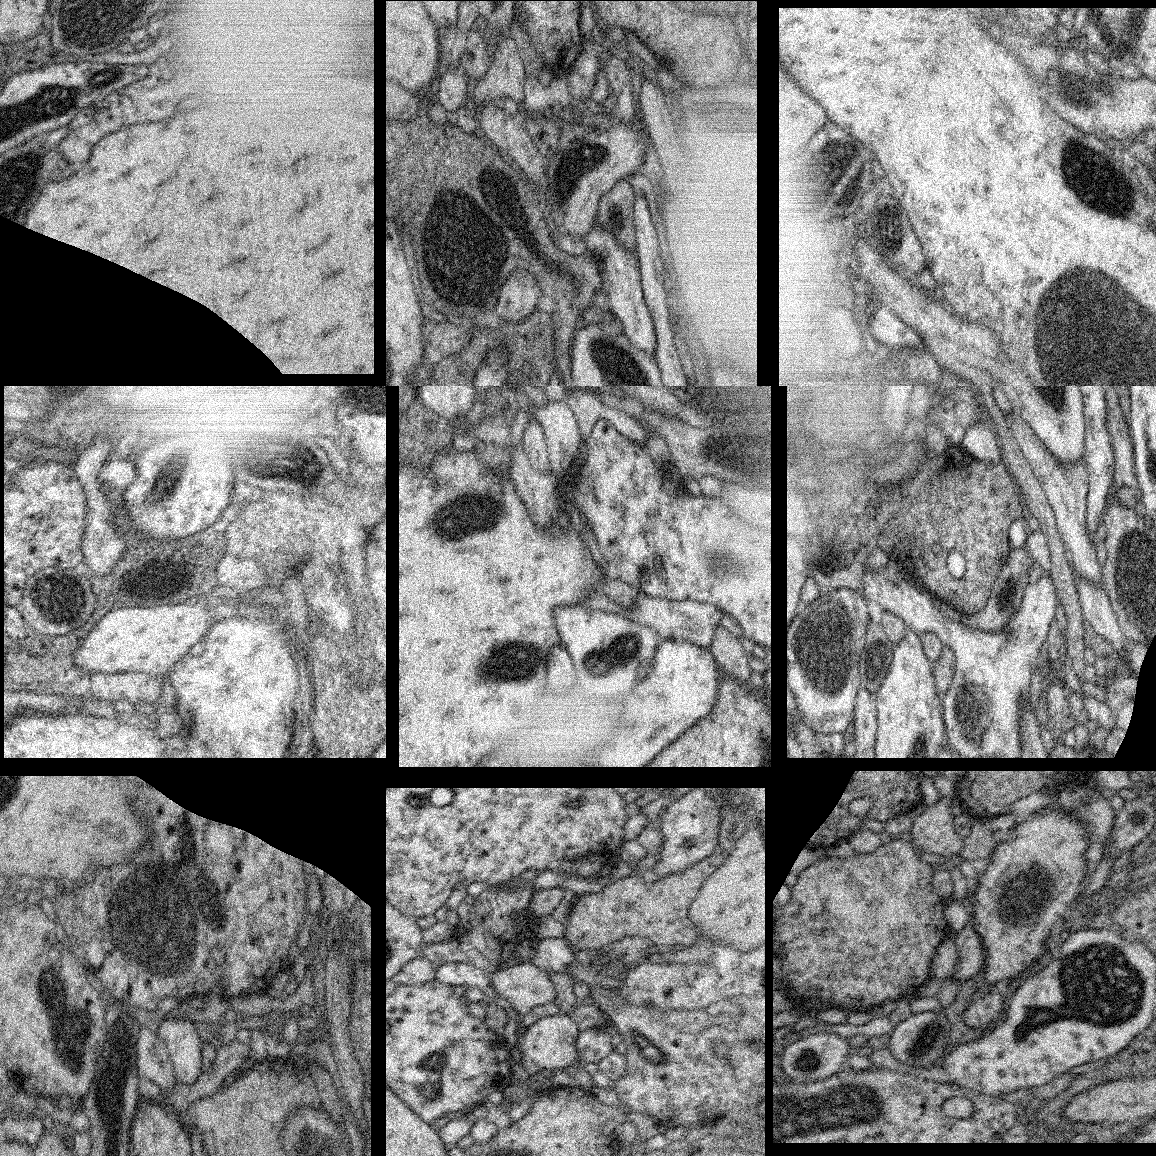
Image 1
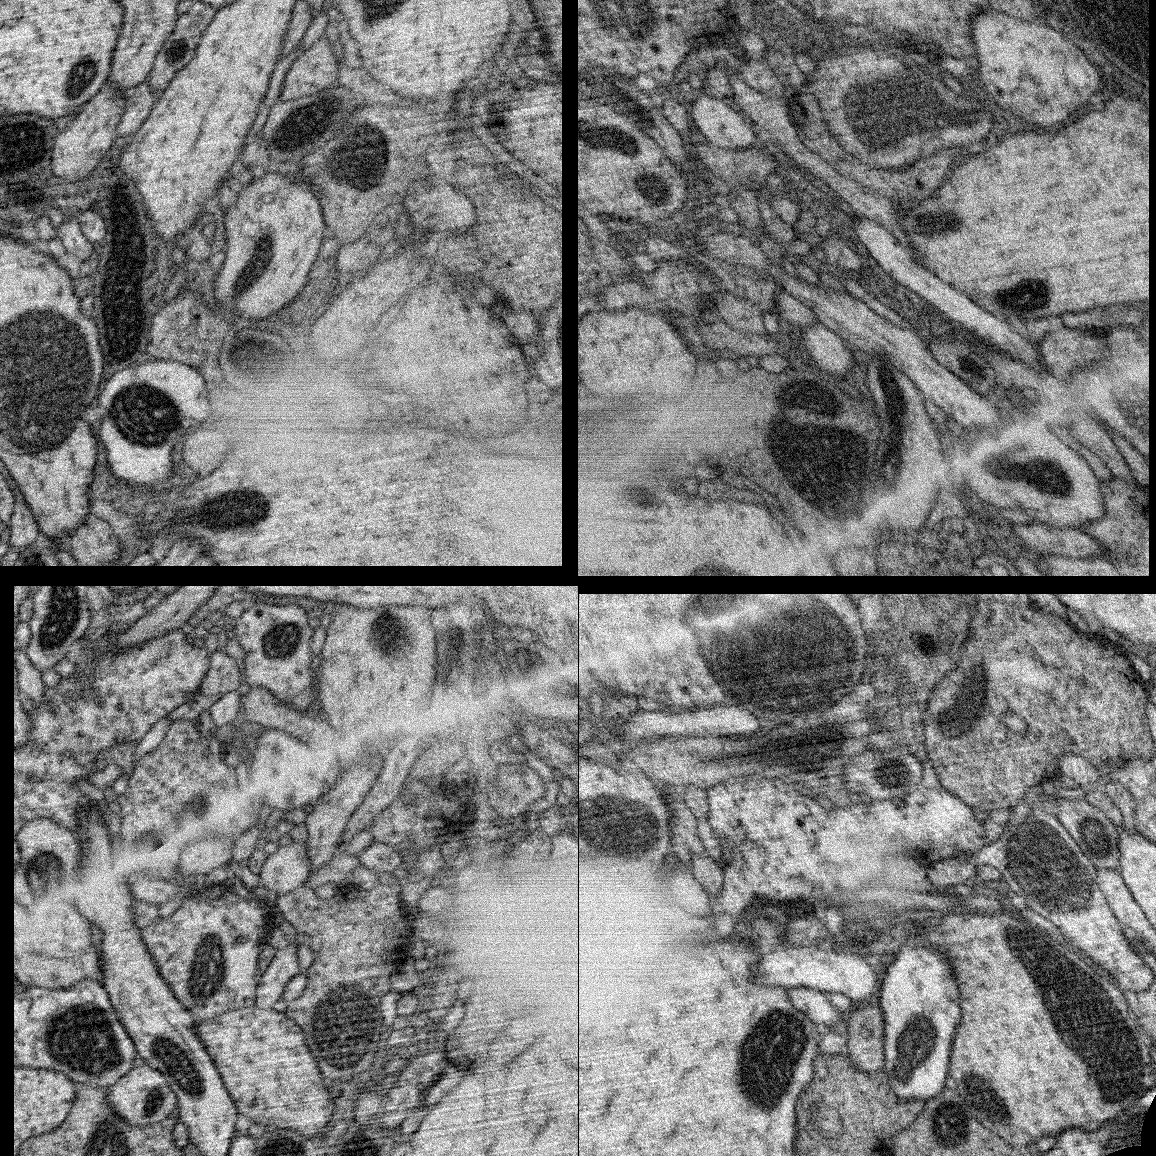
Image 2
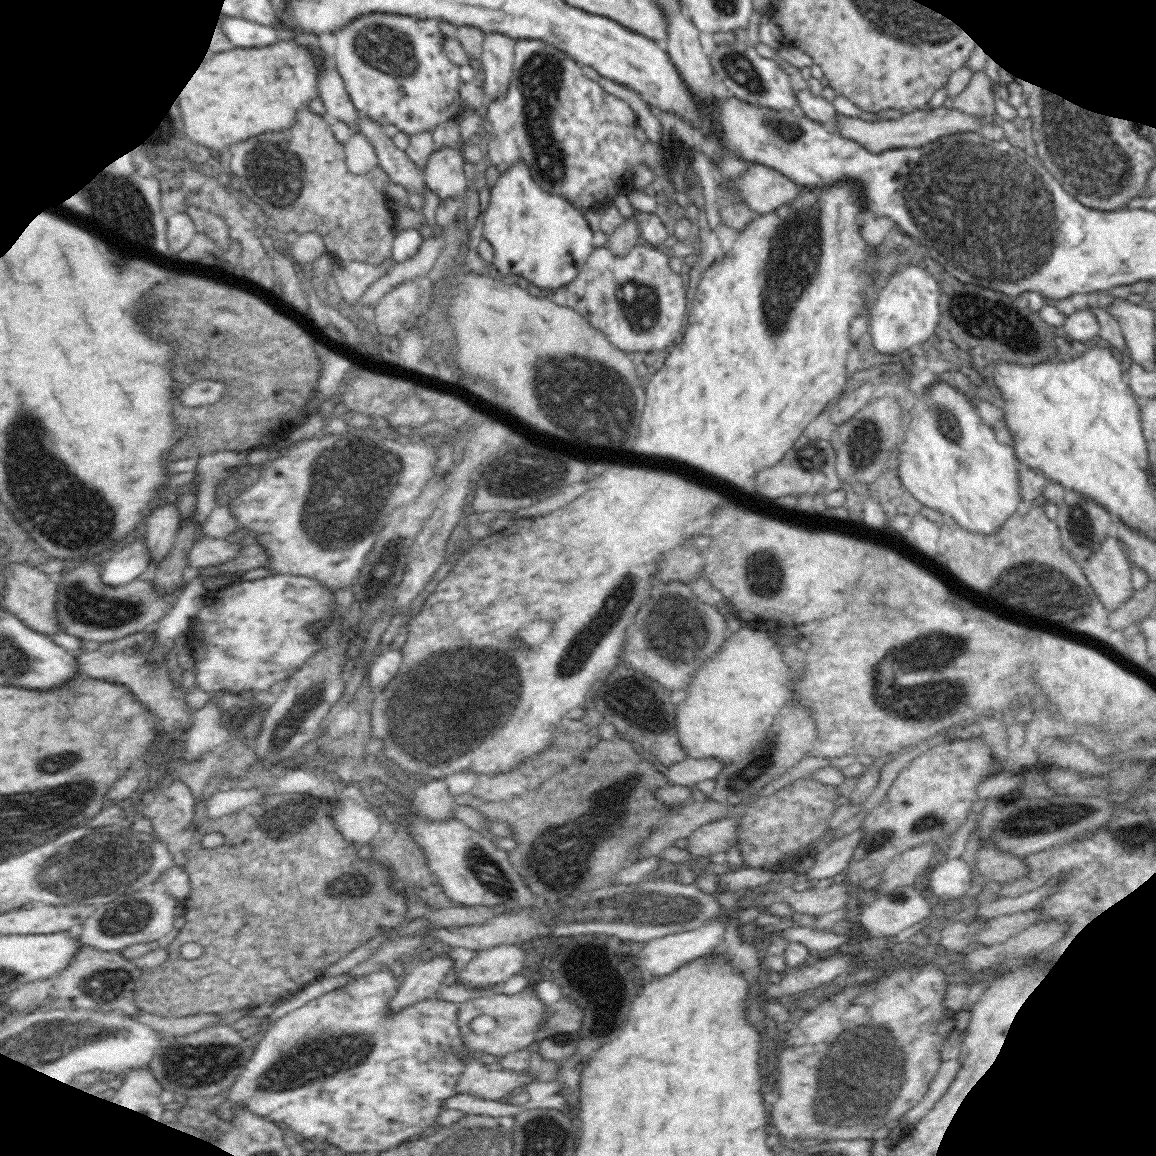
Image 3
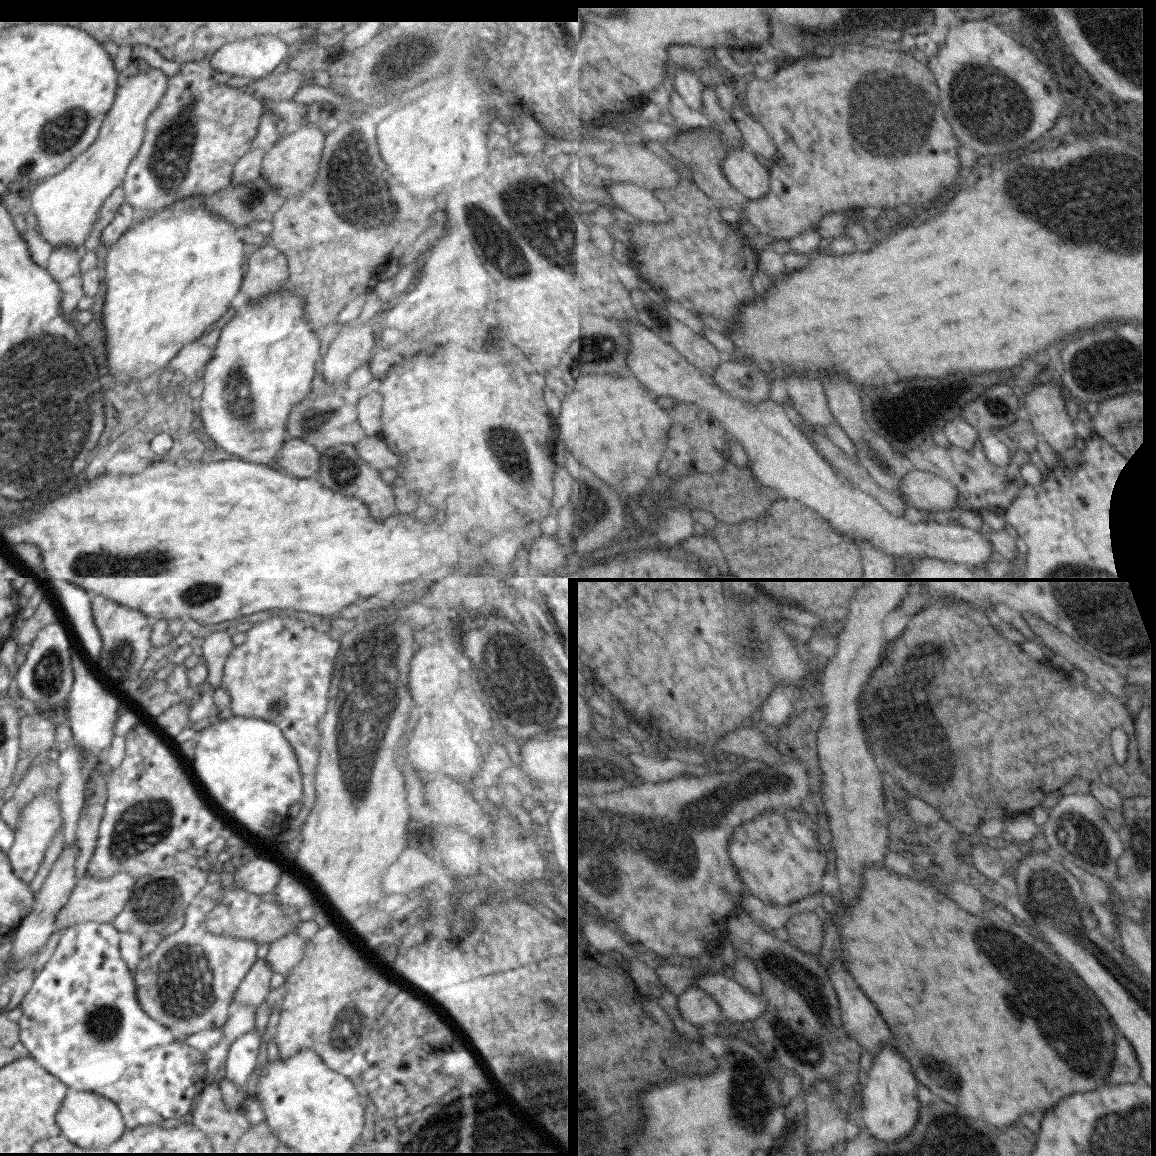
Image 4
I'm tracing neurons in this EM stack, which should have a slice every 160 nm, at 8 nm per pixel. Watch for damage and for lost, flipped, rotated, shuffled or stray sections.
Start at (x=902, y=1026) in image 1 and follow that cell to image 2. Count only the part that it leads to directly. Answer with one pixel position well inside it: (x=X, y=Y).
(x=62, y=617)

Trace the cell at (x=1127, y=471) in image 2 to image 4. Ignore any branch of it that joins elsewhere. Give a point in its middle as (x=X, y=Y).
(x=1047, y=404)

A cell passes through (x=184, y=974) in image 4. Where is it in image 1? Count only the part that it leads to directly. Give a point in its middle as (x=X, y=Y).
(x=437, y=1058)

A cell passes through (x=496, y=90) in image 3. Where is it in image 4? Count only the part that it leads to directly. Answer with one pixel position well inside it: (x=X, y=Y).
(x=95, y=900)

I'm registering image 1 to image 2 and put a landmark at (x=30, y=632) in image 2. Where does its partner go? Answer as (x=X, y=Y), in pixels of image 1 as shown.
(x=868, y=1060)

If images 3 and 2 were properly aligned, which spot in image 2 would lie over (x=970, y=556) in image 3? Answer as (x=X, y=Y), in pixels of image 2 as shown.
(x=334, y=230)

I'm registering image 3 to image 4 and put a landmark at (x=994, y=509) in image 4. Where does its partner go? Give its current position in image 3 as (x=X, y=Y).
(x=456, y=995)

